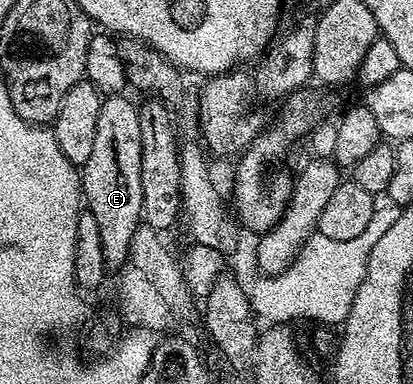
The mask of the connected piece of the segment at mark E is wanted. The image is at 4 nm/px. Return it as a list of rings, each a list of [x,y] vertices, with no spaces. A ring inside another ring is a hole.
[[[108,96],[100,103],[98,129],[90,160],[82,167],[82,202],[98,220],[102,256],[110,268],[129,261],[130,240],[142,225],[142,124],[137,103],[128,96]]]

